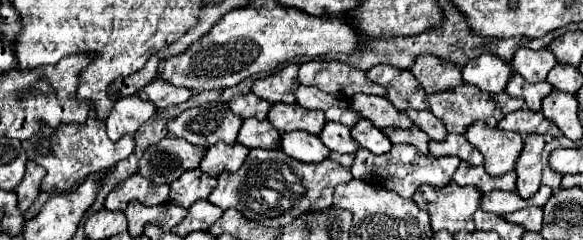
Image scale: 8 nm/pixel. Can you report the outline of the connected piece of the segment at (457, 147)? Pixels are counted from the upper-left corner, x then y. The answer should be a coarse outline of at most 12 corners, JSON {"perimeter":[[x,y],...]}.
{"perimeter":[[461,134],[431,140],[431,156],[459,156],[483,164],[479,150]]}

